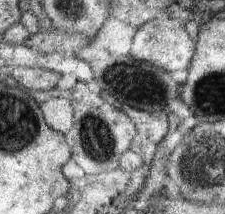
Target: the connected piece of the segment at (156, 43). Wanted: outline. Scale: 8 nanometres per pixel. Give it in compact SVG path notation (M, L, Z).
M161 16L160 20L153 20L145 24L135 40L133 40L133 56L145 64L155 68L161 68L165 72L177 72L177 70L188 70L193 57L196 55L197 43L185 30L184 23L177 18Z

